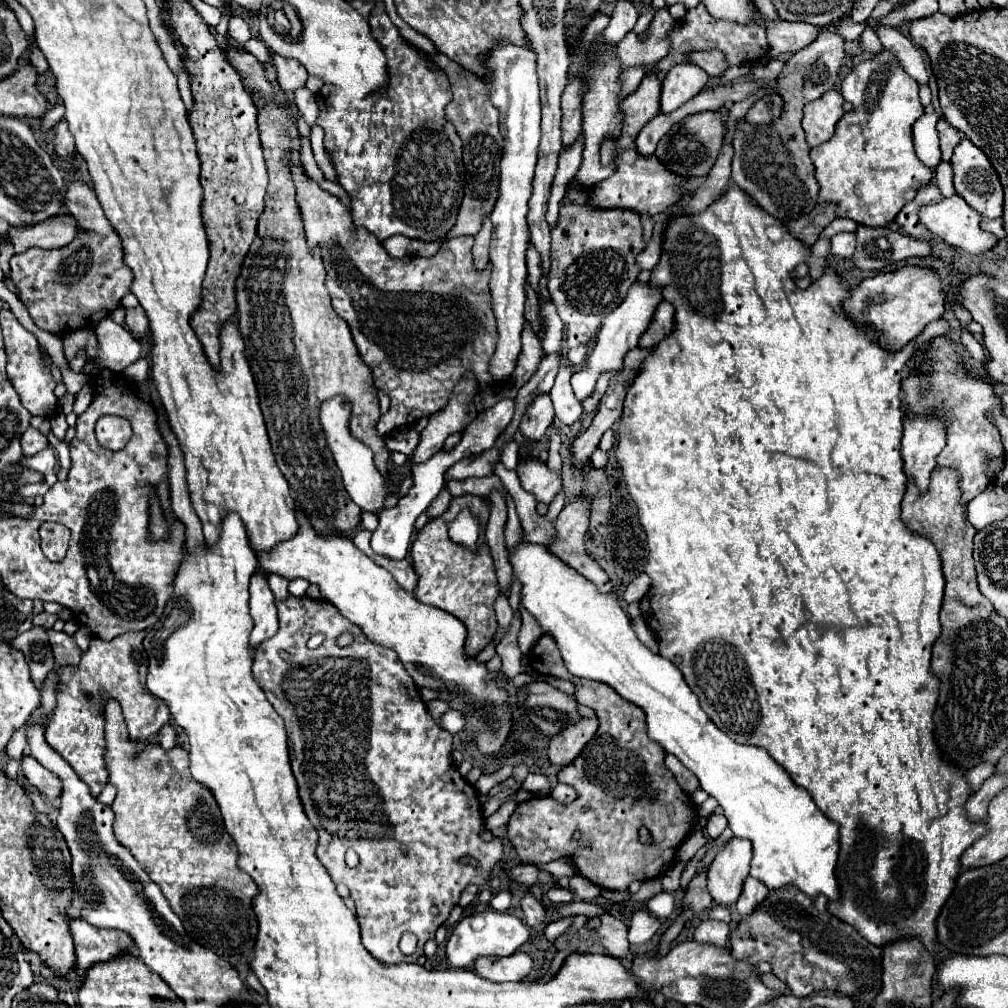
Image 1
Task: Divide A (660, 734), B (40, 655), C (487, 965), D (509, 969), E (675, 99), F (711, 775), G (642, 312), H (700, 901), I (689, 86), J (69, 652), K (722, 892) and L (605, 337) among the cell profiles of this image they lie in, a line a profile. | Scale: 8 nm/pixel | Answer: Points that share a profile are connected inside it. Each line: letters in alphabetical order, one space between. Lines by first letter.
A F
B
C D
E I
G L
H
J
K

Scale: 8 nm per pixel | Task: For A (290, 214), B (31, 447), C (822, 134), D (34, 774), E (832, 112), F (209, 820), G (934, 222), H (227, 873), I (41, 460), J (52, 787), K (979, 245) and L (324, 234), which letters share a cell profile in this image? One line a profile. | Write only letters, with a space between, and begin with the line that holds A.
A
B
C E
D J
F H
G K
I
L

